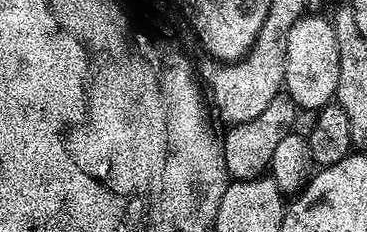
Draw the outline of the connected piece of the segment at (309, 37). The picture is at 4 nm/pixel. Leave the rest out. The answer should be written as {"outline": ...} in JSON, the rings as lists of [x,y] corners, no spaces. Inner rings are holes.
{"outline":[[[303,16],[294,23],[286,39],[286,81],[284,90],[300,110],[316,111],[335,98],[340,73],[340,50],[334,24],[321,17]]]}

